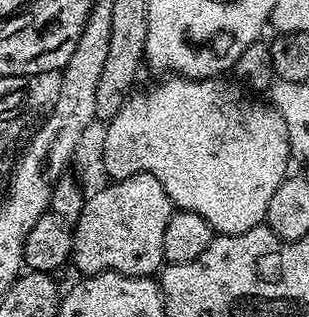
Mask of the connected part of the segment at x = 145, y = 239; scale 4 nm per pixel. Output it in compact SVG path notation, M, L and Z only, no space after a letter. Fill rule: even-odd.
M135 173L88 196L83 214L74 222L71 261L80 274L120 273L130 277L150 277L164 264L161 242L173 212L165 187L148 173Z

